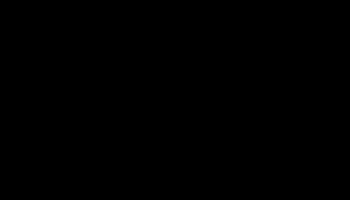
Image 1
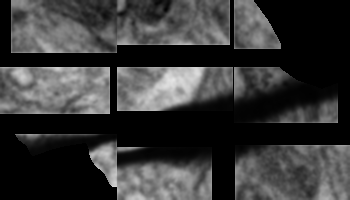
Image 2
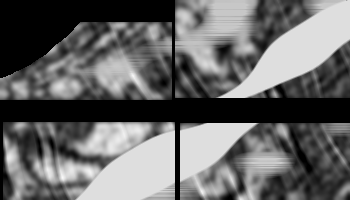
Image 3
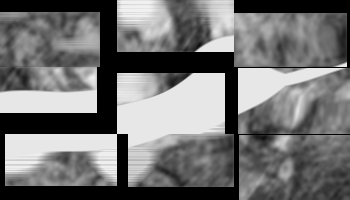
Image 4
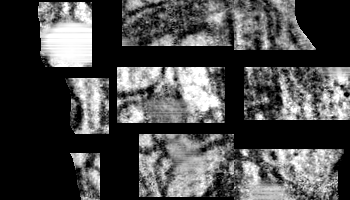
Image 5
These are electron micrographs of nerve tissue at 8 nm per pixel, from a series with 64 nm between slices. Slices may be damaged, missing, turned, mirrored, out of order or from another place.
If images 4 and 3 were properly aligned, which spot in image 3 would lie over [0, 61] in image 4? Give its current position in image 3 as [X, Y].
[14, 176]

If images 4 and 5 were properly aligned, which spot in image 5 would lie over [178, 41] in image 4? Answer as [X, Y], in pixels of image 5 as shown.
[180, 29]

